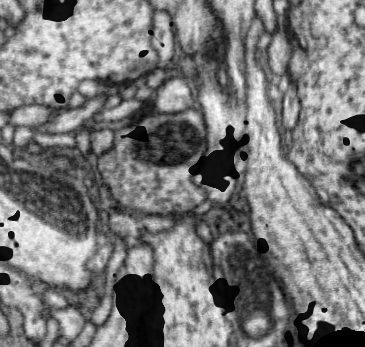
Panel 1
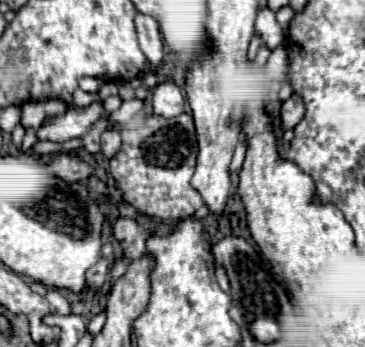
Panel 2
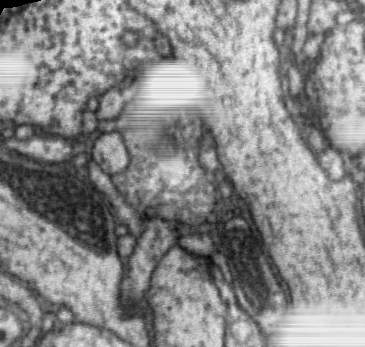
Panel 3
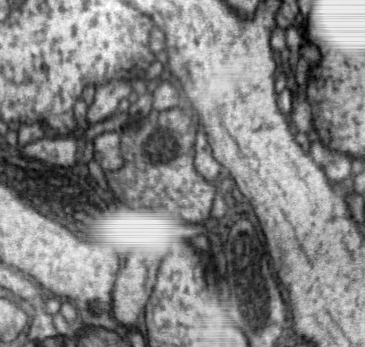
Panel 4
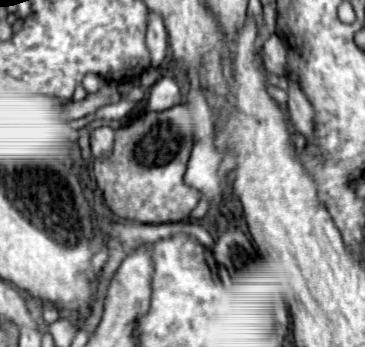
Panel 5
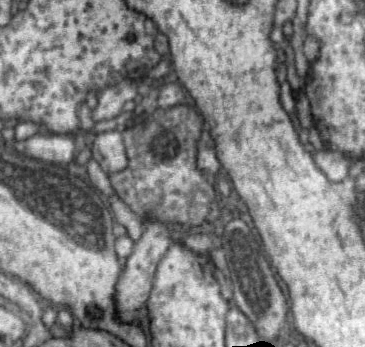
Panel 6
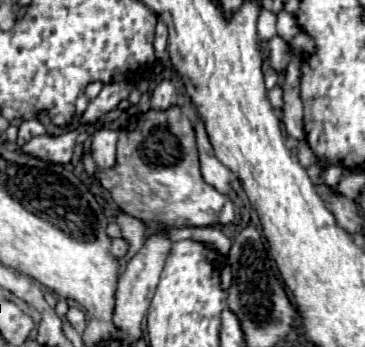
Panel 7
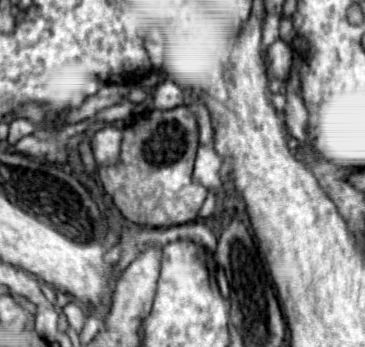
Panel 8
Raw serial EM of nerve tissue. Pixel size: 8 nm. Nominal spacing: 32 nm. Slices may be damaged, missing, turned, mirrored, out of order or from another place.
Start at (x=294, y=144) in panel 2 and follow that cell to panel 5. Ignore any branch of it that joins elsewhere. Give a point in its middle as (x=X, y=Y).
(x=363, y=125)

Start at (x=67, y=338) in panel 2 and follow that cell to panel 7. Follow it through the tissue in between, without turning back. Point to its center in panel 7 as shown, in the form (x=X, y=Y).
(x=76, y=316)

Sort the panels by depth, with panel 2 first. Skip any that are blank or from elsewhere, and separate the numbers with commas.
2, 1, 5, 8, 7, 4, 6, 3

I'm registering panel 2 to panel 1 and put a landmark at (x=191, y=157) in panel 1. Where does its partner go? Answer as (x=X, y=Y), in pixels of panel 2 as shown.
(x=188, y=158)

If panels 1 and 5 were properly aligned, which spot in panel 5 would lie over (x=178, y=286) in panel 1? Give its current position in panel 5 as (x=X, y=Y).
(x=179, y=286)

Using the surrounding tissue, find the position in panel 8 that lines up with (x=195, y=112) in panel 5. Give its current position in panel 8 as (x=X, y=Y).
(x=197, y=115)

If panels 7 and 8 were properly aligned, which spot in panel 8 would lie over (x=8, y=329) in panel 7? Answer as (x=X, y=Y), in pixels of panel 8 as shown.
(x=5, y=319)

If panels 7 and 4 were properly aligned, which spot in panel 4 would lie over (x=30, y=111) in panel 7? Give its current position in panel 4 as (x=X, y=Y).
(x=28, y=113)

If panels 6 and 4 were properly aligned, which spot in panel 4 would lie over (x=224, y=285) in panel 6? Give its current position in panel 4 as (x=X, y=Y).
(x=222, y=296)

